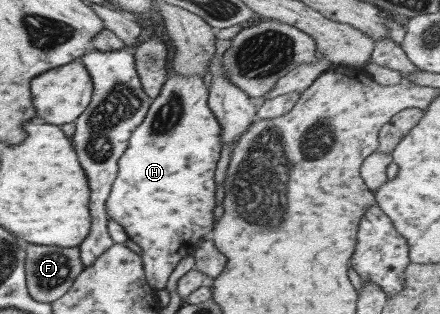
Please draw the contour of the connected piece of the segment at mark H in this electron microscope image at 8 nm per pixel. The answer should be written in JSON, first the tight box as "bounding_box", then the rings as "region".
{"bounding_box":[105,75,222,291],"region":[[[176,75],[171,76],[161,89],[159,96],[152,99],[148,113],[143,120],[143,123],[133,132],[130,137],[129,146],[127,146],[125,152],[119,157],[118,160],[118,176],[115,178],[115,182],[112,184],[111,194],[109,200],[105,202],[106,213],[110,218],[116,220],[125,230],[129,240],[135,242],[143,253],[141,254],[142,263],[144,264],[144,271],[147,282],[156,291],[163,290],[167,284],[167,278],[174,268],[177,266],[179,261],[188,255],[194,254],[194,249],[198,247],[201,242],[205,242],[206,234],[214,229],[215,223],[213,220],[213,210],[216,207],[215,204],[215,172],[217,167],[217,161],[219,160],[222,146],[220,144],[220,128],[221,126],[217,123],[213,112],[209,109],[208,104],[209,91],[203,77],[201,75]]]}

